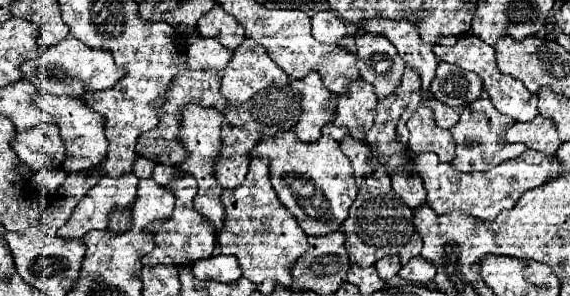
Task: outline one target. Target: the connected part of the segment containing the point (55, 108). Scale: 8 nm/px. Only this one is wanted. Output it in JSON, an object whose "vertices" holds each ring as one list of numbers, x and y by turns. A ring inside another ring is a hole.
{"vertices":[[41,93,35,97,35,105,45,113,55,115,55,119,57,119,57,127,61,129,61,137,67,147,67,159,63,163,63,169,67,173,77,173,79,169,83,171,83,169,95,167,97,163,103,161,103,157,107,153,107,139,103,135,103,117,99,117,99,113,85,107,81,99,67,97,67,95,57,97,57,95]]}

